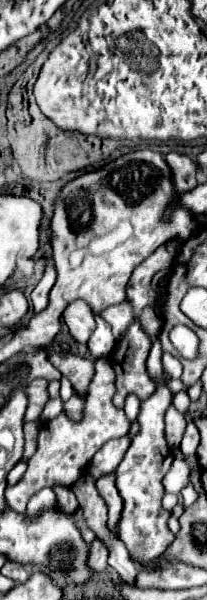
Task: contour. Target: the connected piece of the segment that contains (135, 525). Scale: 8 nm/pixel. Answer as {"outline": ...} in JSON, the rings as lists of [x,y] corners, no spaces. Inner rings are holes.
{"outline":[[[157,386],[155,394],[149,396],[149,400],[141,402],[141,412],[137,418],[141,424],[141,430],[131,438],[125,458],[121,460],[115,472],[117,488],[125,504],[121,514],[121,524],[119,524],[119,538],[125,542],[133,560],[155,562],[157,556],[161,556],[161,552],[165,552],[165,548],[173,542],[173,532],[167,526],[169,512],[161,508],[161,498],[165,494],[161,480],[169,472],[175,458],[163,436],[163,414],[165,414],[165,408],[169,408],[171,398],[173,394],[167,388]]]}

